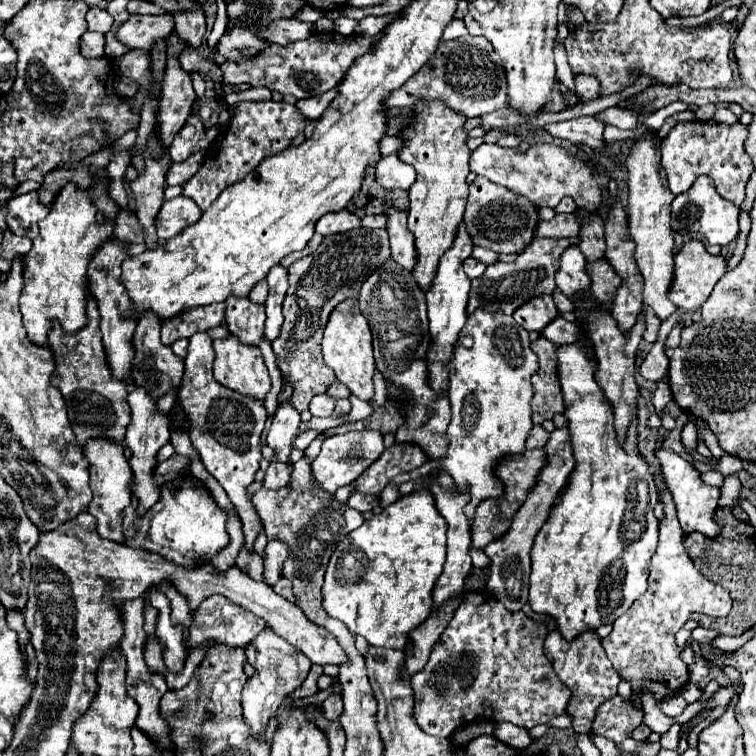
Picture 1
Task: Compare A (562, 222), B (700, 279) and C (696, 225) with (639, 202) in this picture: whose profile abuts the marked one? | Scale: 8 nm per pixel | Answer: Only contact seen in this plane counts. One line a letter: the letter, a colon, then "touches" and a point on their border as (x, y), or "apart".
A: apart
B: touches (672, 282)
C: touches (670, 215)

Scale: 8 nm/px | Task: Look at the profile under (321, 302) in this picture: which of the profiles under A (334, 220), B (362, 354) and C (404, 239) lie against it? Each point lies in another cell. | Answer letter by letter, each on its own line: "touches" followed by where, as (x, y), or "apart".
A: touches (342, 232)
B: touches (323, 336)
C: touches (388, 242)

